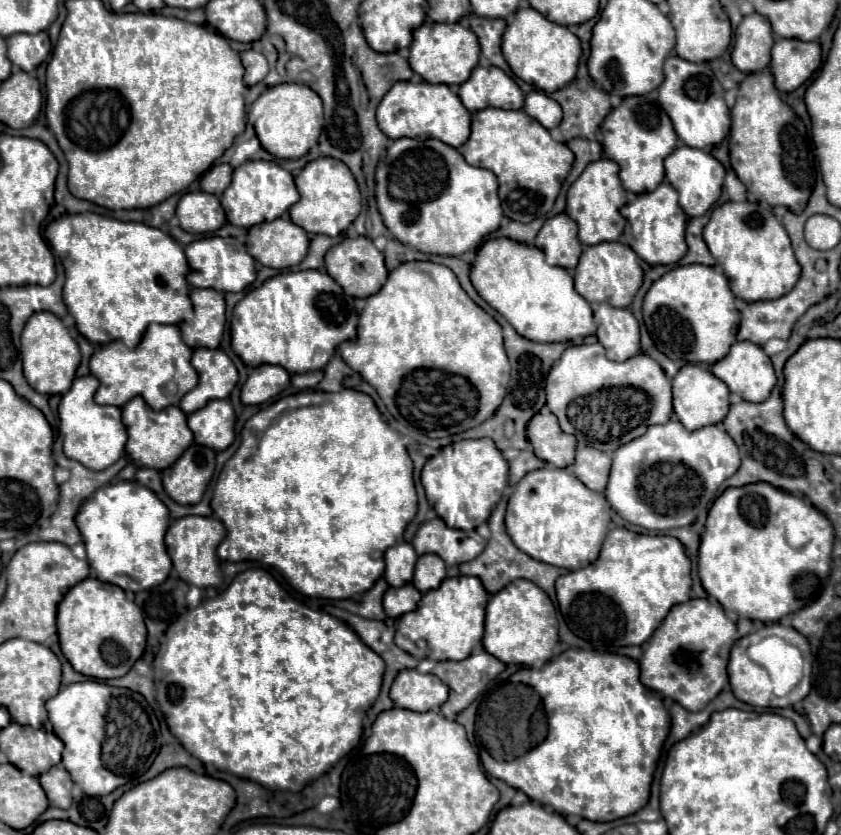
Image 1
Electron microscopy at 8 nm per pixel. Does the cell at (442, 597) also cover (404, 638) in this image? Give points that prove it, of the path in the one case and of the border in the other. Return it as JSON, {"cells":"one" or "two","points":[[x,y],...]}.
{"cells":"one","points":[[449,640],[415,651]]}

